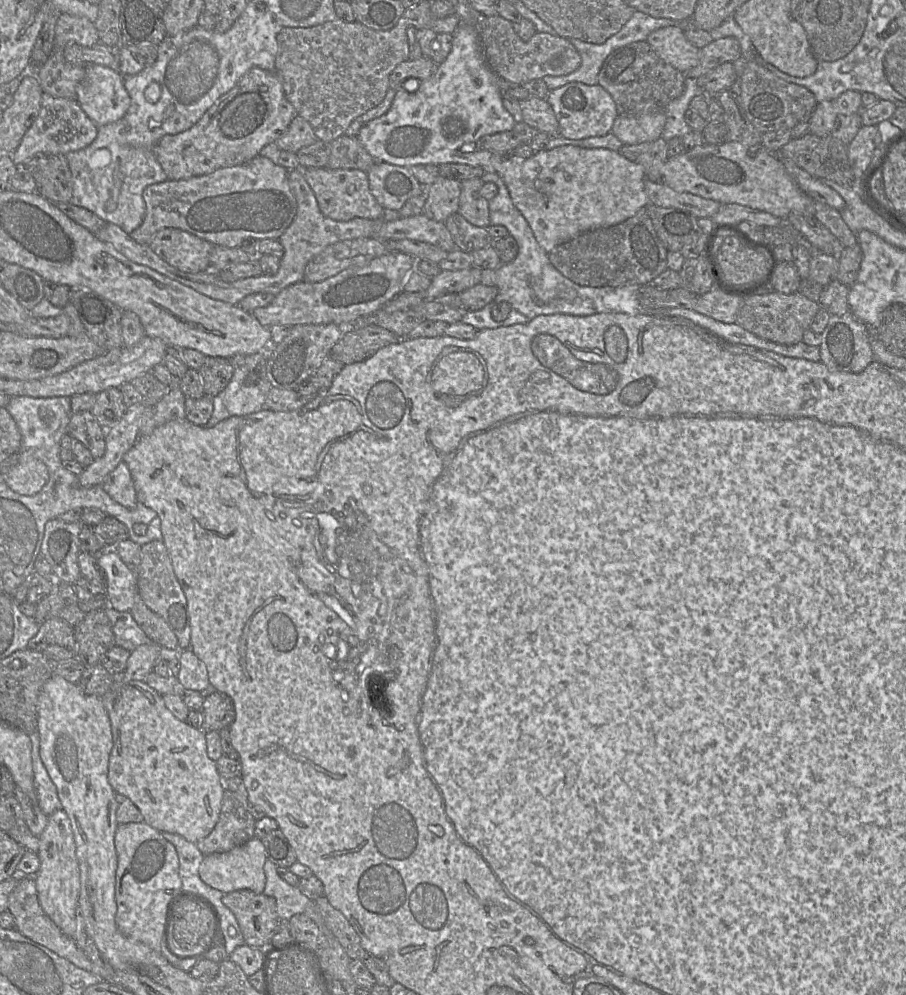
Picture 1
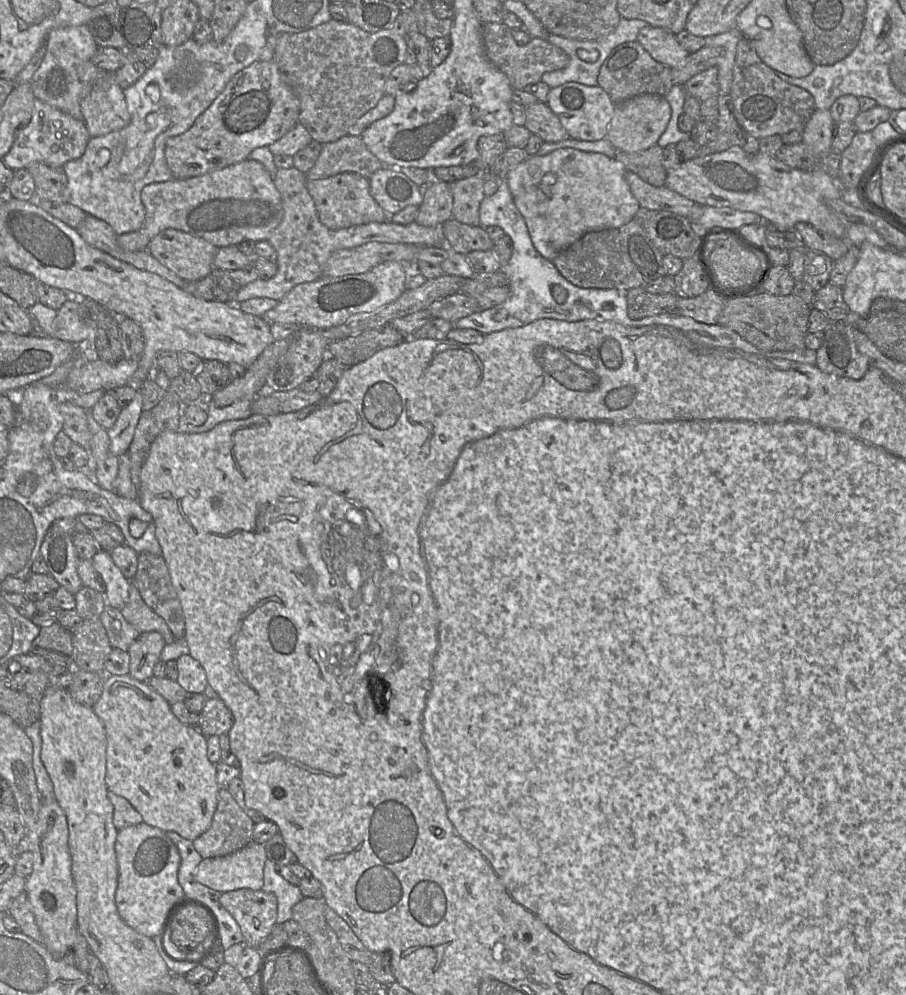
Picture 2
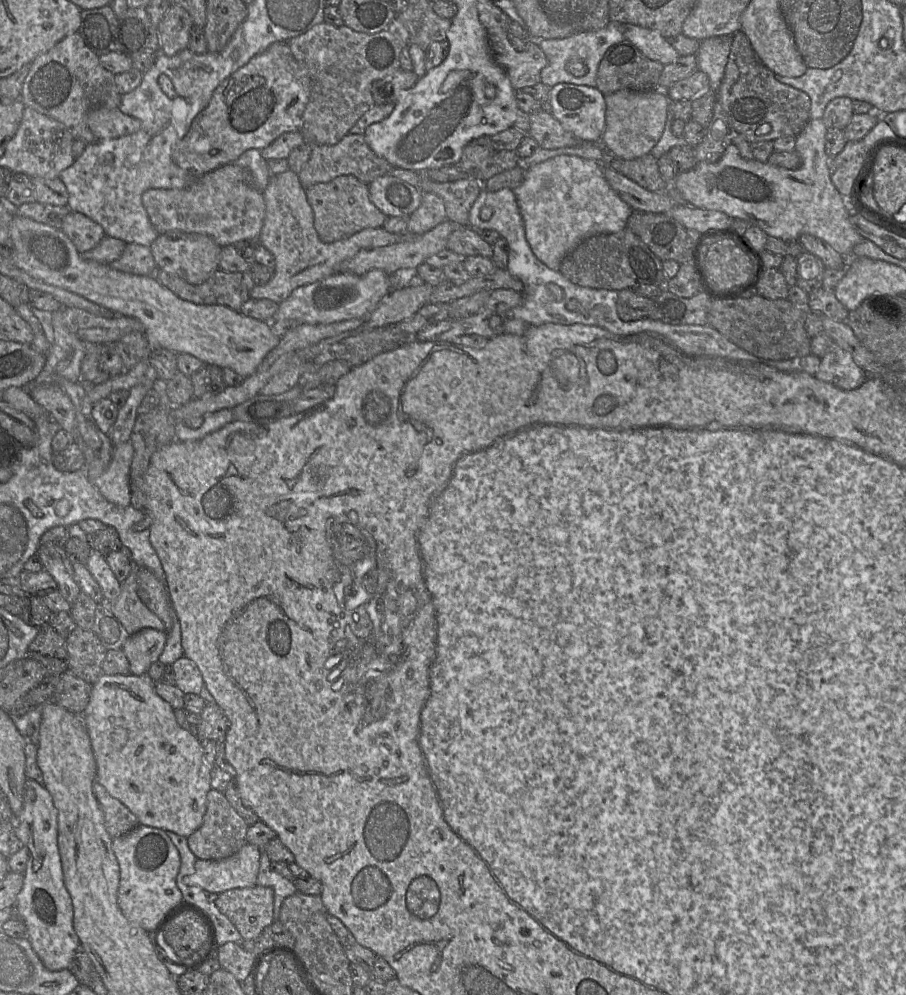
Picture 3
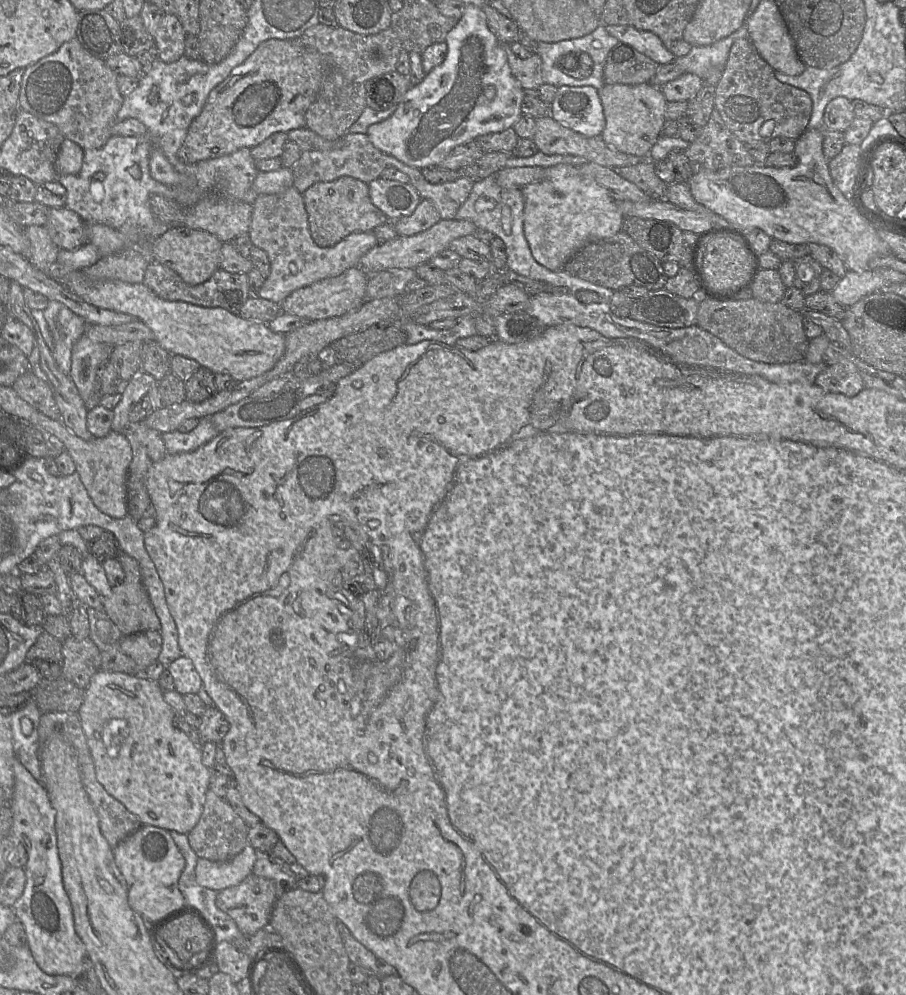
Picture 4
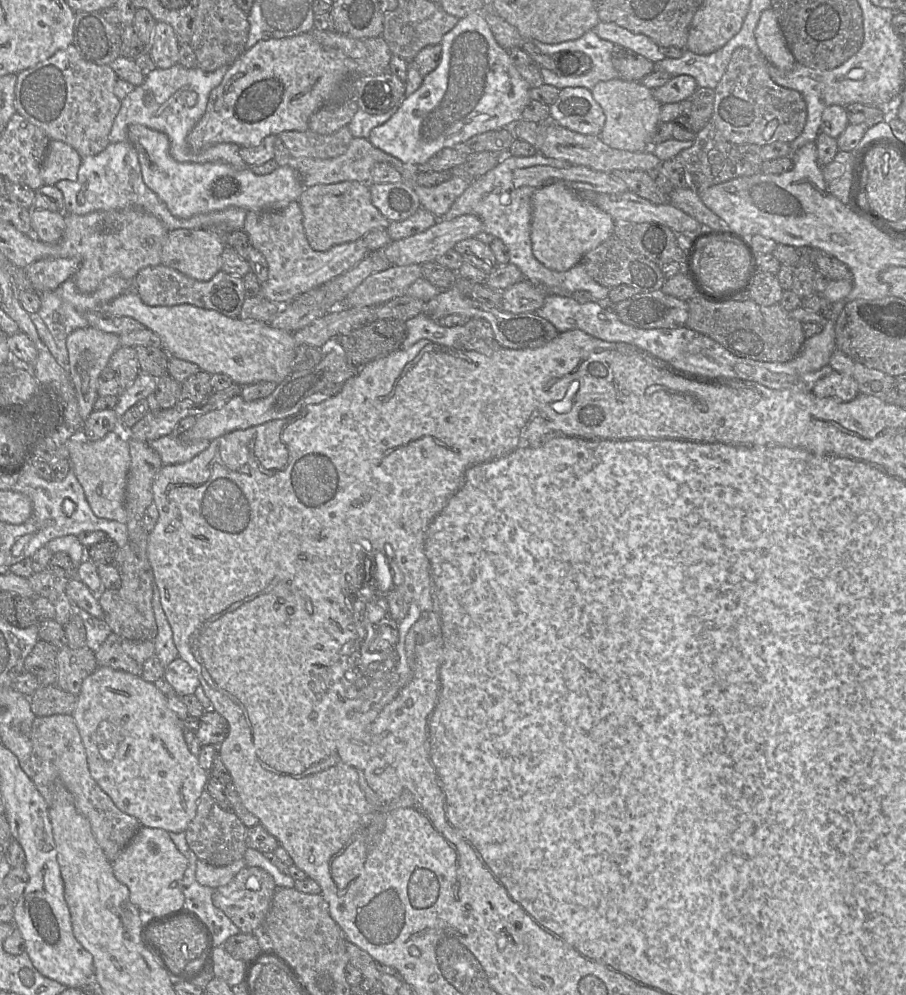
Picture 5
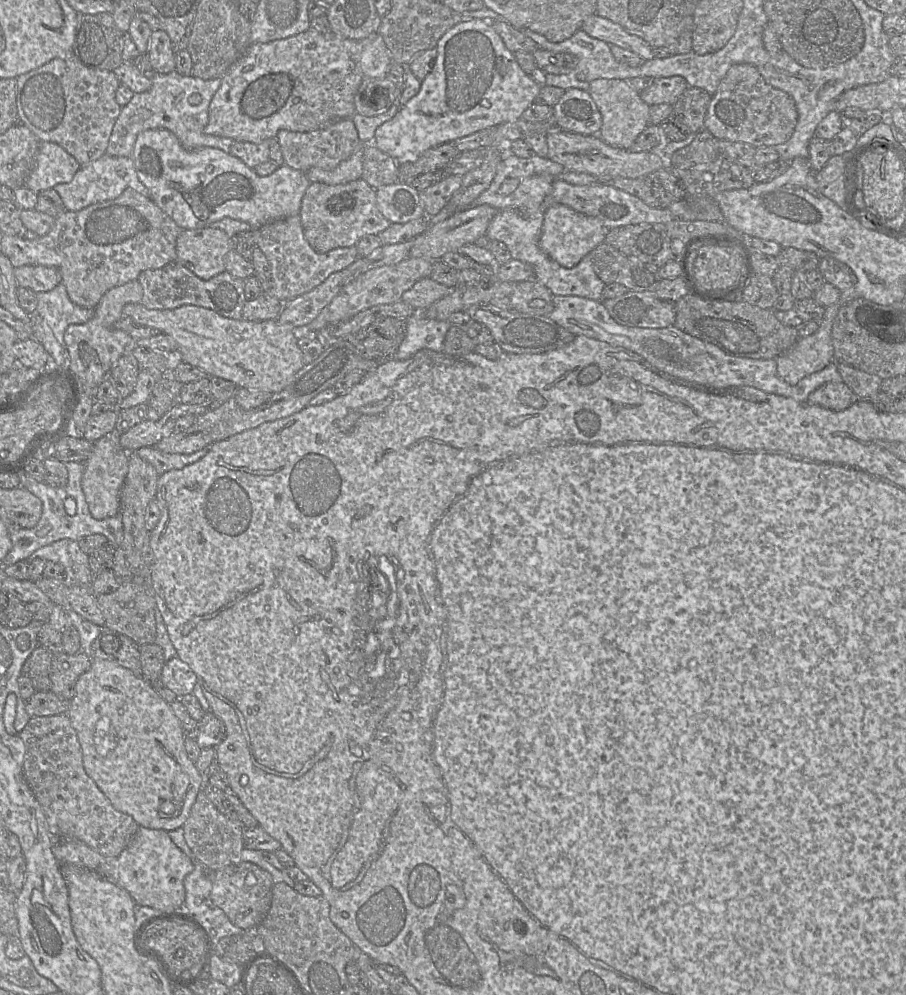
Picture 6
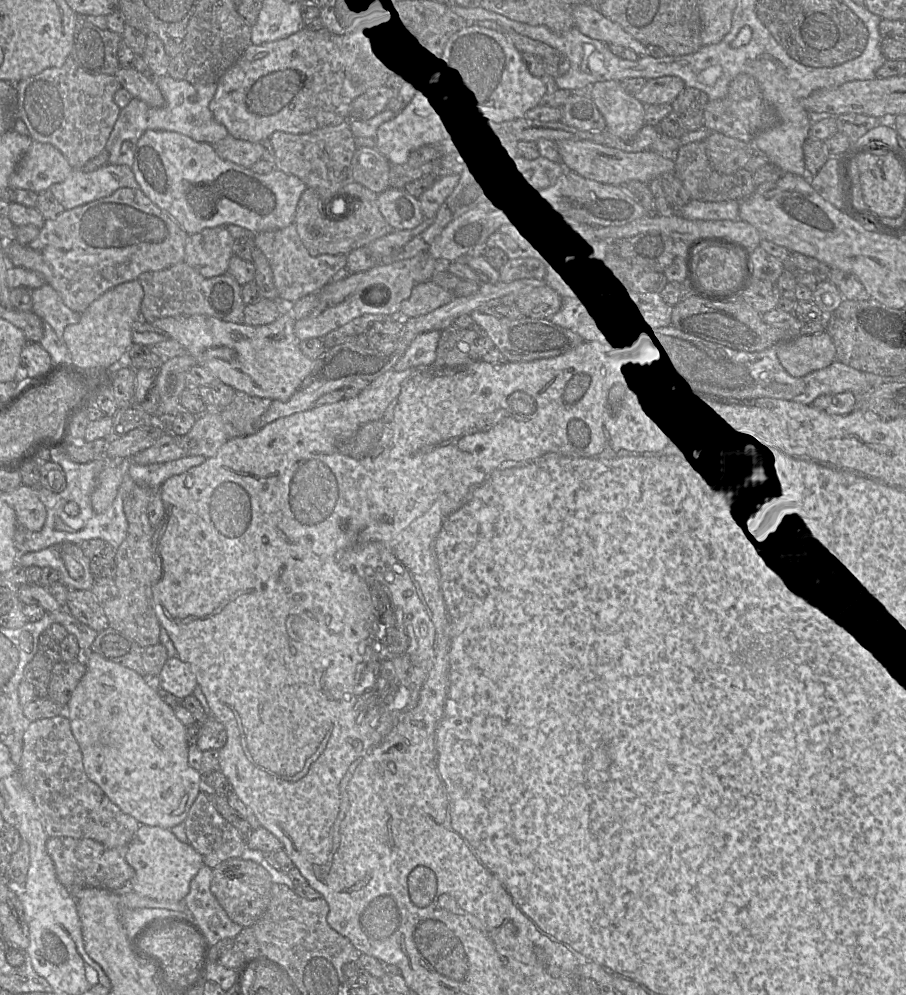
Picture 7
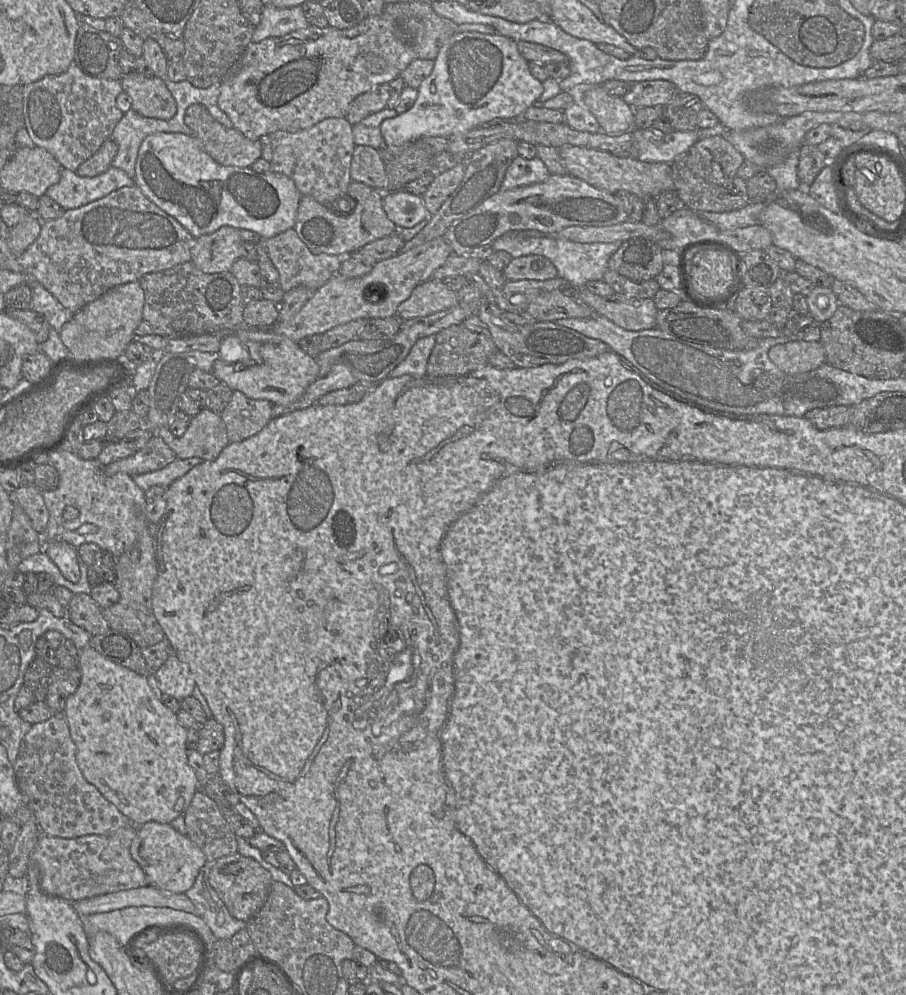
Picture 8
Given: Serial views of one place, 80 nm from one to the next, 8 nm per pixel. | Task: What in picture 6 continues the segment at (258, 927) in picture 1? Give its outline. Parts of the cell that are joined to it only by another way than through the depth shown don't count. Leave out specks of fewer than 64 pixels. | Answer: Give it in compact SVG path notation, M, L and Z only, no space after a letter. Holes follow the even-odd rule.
M240 861L214 872L211 899L225 912L232 924L247 930L257 927L267 915L271 906L273 886L273 878L268 871L254 863Z

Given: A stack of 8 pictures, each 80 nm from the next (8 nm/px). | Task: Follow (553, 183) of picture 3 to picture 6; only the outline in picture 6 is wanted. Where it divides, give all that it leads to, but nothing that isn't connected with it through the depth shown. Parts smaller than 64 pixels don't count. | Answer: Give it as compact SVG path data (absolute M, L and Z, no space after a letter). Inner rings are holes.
M553 204L544 211L539 247L560 266L572 268L605 242L608 232L609 229L599 219L576 212L563 204Z

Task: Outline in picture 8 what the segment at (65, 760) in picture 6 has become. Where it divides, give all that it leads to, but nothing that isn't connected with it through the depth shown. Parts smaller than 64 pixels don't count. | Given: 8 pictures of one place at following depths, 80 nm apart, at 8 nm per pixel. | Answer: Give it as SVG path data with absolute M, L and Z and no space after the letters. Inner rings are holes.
M54 714L46 721L32 724L20 743L13 764L16 783L42 834L77 838L91 834L106 835L132 825L128 817L84 778L76 760L76 752L77 747L62 714Z

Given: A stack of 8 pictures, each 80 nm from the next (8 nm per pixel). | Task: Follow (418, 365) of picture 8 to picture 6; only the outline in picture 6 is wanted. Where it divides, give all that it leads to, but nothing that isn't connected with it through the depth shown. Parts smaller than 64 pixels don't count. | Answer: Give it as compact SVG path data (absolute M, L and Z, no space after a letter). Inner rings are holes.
M425 311L415 312L405 320L406 334L395 359L406 360L421 350L442 352L443 343L451 324L446 320L426 317Z

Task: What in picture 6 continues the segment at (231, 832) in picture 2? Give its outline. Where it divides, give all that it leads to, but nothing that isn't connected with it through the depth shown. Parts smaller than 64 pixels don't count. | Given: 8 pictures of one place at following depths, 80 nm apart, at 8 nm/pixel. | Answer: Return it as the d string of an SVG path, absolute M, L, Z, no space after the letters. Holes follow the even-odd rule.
M203 791L199 792L190 815L183 825L184 837L196 859L208 871L217 871L225 866L242 861L244 830L239 821L234 821L220 812Z

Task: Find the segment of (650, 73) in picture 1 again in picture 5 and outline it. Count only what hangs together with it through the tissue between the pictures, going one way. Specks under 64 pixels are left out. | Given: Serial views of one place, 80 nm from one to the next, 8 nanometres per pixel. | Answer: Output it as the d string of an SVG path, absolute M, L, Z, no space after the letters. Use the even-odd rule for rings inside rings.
M614 45L611 61L619 79L639 82L654 71L654 63L623 46Z

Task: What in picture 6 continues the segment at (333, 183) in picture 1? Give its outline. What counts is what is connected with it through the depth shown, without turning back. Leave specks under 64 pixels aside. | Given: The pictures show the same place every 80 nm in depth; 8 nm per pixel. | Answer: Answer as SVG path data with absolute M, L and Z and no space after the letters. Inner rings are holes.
M362 179L338 185L310 183L301 202L300 218L304 237L318 253L356 246L363 237L378 235L391 225L378 208L376 189Z

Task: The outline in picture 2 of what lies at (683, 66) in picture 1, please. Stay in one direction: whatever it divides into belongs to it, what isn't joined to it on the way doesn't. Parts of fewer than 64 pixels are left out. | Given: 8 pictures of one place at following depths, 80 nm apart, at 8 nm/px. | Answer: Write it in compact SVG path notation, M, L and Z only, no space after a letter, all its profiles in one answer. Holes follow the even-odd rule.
M647 25L639 31L636 41L655 61L670 68L683 64L689 55L678 43L676 35L663 28Z

